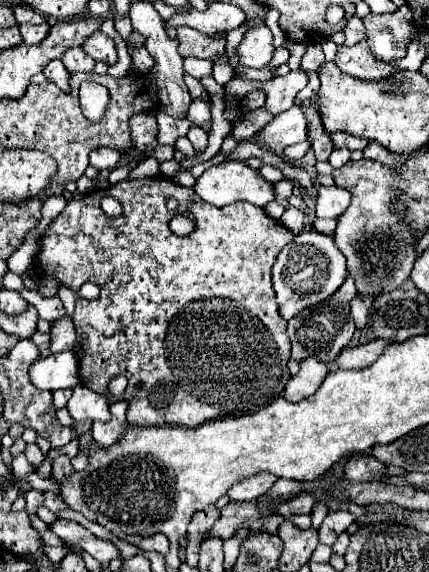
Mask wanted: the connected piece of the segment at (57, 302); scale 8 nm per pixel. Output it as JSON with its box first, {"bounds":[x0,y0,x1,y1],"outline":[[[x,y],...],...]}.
{"bounds":[19,288,65,322],"outline":[[[23,288],[23,290],[19,290],[19,292],[21,292],[21,296],[23,296],[29,304],[33,304],[33,306],[37,308],[37,312],[39,312],[41,318],[53,322],[53,320],[59,320],[59,318],[65,316],[63,302],[61,302],[61,298],[59,298],[57,294],[51,296],[51,298],[43,298],[37,290],[25,290],[25,288]]]}

